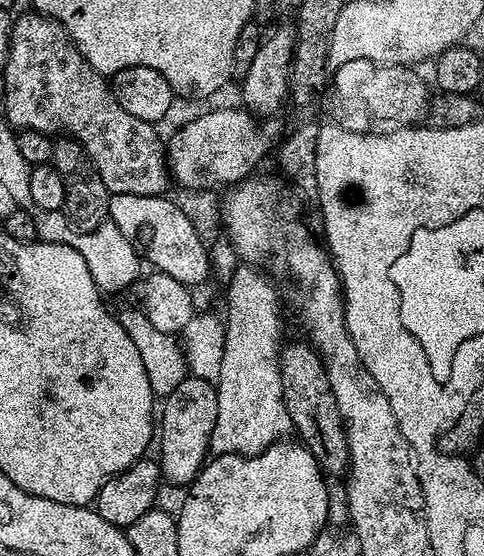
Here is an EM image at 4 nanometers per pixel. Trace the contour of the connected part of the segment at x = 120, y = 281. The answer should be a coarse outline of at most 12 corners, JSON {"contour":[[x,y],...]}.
{"contour":[[36,210],[39,241],[86,260],[105,295],[137,285],[142,259],[112,221],[79,230],[63,210]]}

